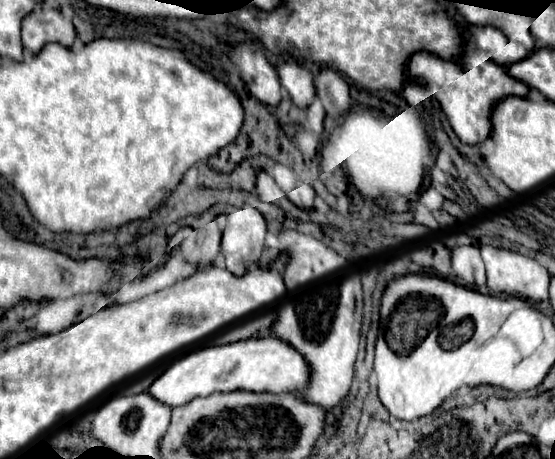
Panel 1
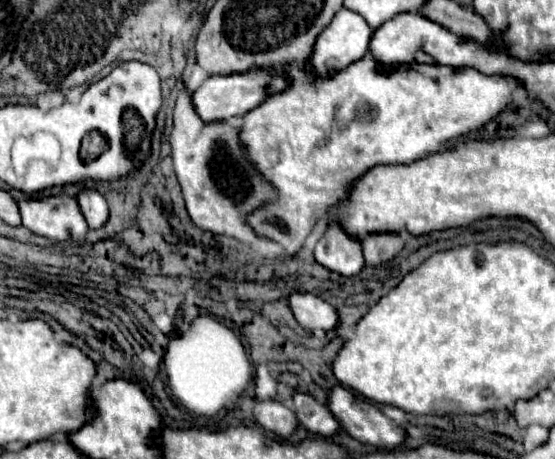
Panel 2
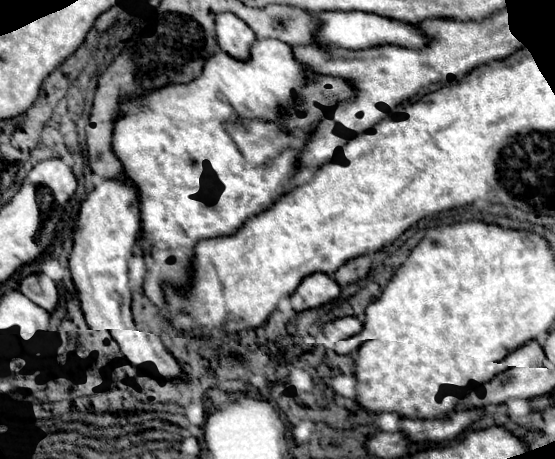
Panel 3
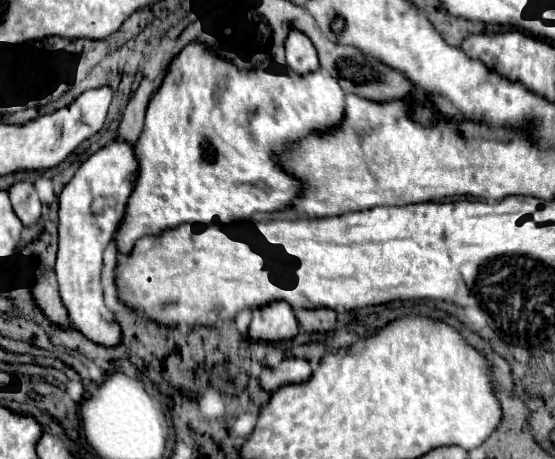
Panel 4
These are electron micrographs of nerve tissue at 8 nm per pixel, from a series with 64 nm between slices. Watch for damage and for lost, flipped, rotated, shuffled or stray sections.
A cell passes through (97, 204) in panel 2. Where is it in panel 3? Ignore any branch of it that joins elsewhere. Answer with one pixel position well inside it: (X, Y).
(40, 288)

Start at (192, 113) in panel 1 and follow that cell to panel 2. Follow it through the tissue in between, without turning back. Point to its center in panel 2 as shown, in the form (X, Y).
(472, 329)

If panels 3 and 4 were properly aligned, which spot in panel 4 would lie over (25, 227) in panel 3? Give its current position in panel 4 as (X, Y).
(47, 143)

